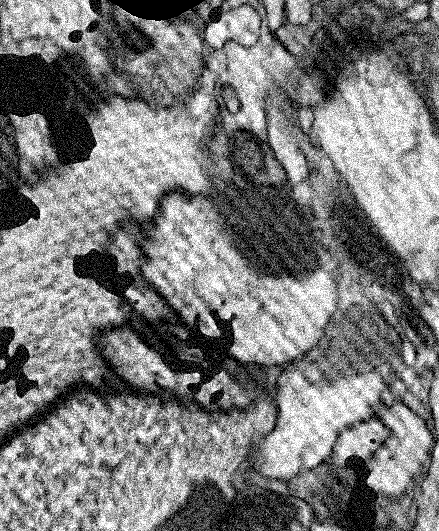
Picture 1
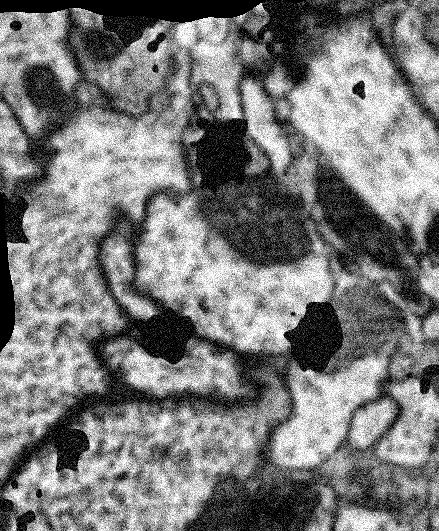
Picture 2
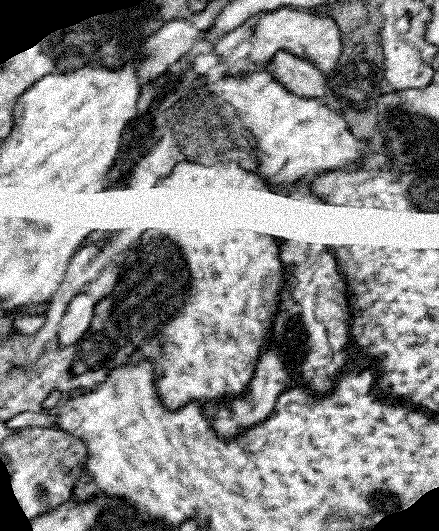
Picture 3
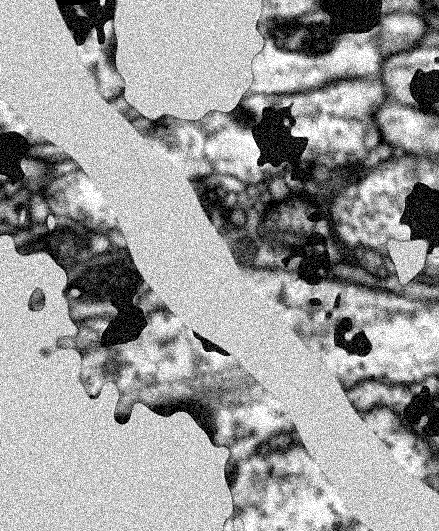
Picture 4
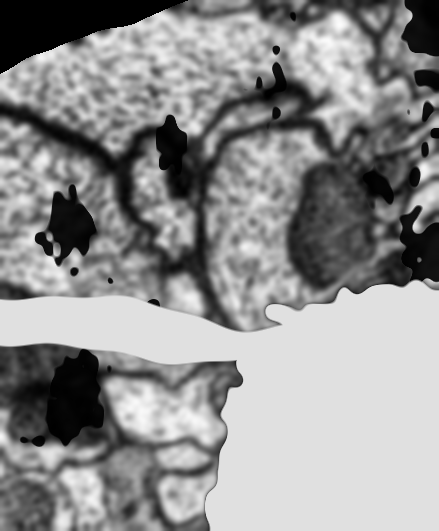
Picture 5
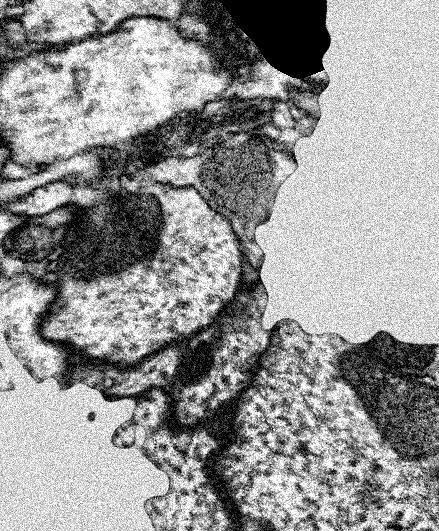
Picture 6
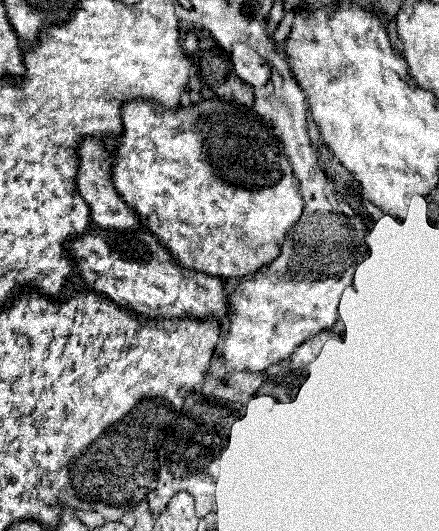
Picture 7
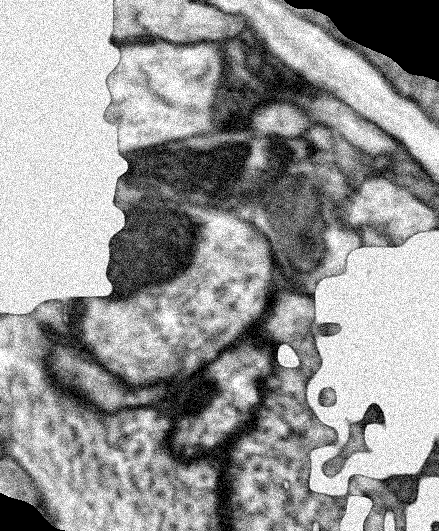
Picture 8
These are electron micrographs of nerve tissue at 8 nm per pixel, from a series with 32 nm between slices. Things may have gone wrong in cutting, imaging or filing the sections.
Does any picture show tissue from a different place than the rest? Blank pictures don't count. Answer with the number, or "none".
4

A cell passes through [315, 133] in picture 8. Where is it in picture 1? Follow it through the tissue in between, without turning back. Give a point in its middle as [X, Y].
[428, 357]

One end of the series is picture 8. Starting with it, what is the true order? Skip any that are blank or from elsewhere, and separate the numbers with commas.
8, 5, 2, 1, 6, 3, 7

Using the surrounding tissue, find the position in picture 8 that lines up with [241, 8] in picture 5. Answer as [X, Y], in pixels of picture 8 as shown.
[15, 462]

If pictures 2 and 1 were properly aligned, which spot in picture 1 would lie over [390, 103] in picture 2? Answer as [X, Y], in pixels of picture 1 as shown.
[411, 128]

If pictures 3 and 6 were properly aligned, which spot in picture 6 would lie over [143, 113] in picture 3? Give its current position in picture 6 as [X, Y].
[208, 116]

